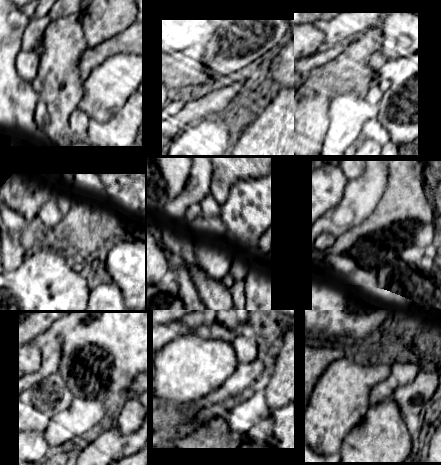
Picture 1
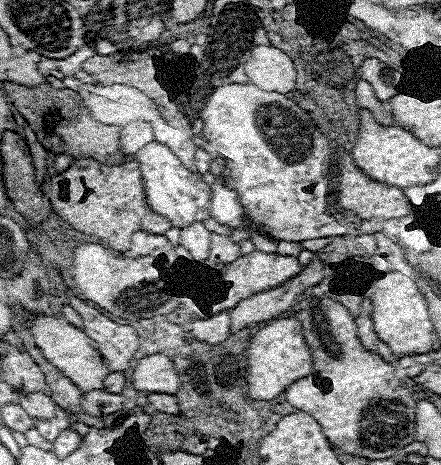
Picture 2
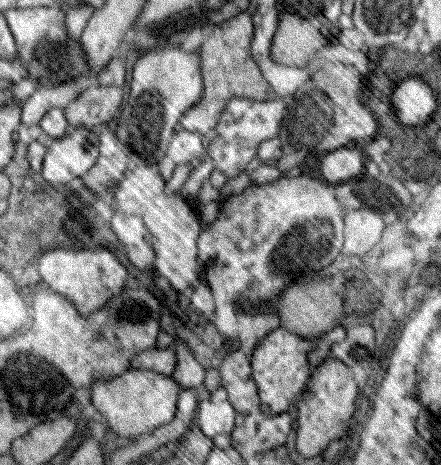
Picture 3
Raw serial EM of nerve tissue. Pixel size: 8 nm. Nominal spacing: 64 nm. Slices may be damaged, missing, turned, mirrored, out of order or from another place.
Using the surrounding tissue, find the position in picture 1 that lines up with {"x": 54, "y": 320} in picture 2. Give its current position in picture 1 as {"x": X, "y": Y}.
{"x": 171, "y": 93}

